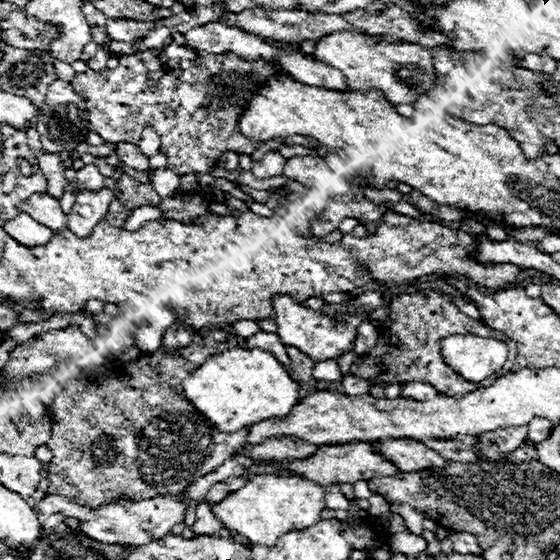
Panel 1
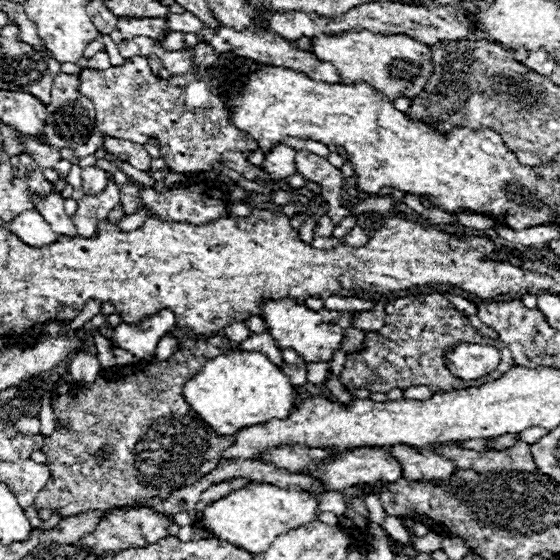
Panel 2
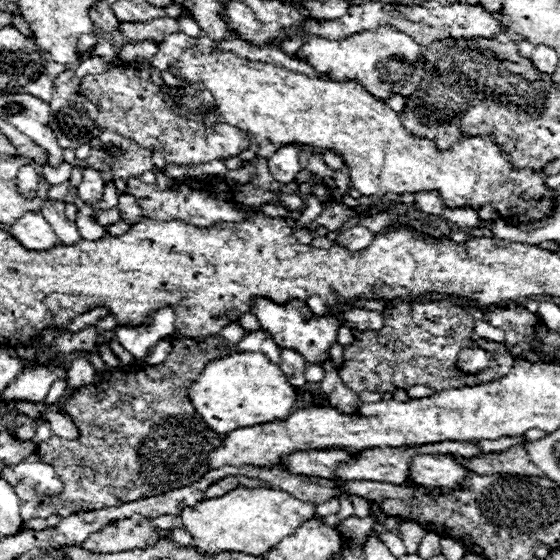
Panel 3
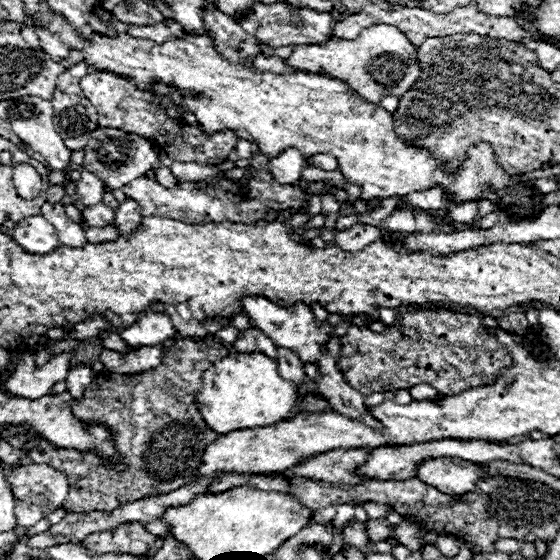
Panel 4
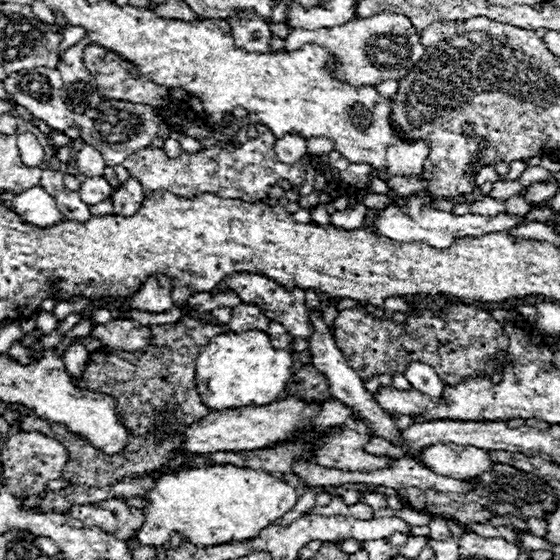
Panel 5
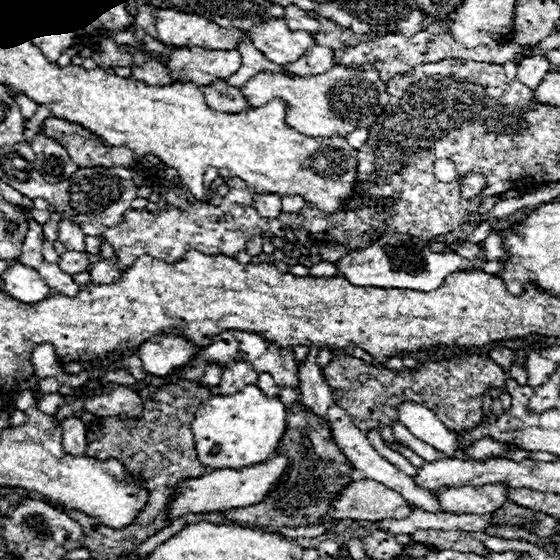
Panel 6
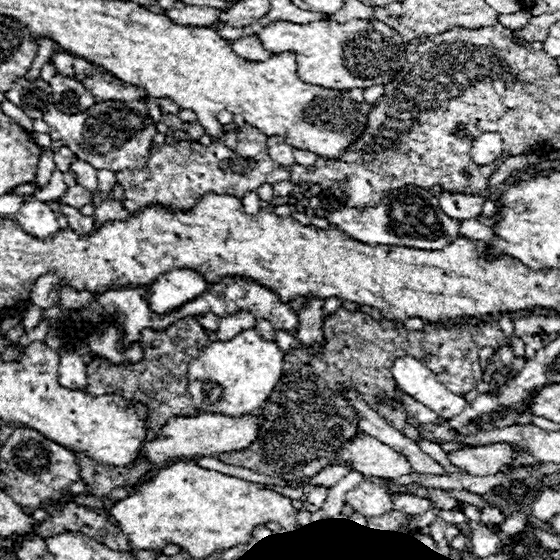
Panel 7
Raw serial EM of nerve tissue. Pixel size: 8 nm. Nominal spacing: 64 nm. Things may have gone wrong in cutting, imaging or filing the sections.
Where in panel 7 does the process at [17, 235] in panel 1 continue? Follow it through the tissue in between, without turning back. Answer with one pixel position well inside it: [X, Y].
[36, 218]

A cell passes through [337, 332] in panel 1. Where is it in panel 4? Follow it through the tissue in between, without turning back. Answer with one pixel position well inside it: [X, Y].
[295, 329]

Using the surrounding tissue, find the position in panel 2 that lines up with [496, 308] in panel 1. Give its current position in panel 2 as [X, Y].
[492, 311]

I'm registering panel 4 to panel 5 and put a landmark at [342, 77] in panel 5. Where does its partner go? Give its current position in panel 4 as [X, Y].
[337, 97]

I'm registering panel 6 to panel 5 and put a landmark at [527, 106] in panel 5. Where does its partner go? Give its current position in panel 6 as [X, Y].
[501, 140]

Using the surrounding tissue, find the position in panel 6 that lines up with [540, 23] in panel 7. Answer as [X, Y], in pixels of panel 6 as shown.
[516, 58]

